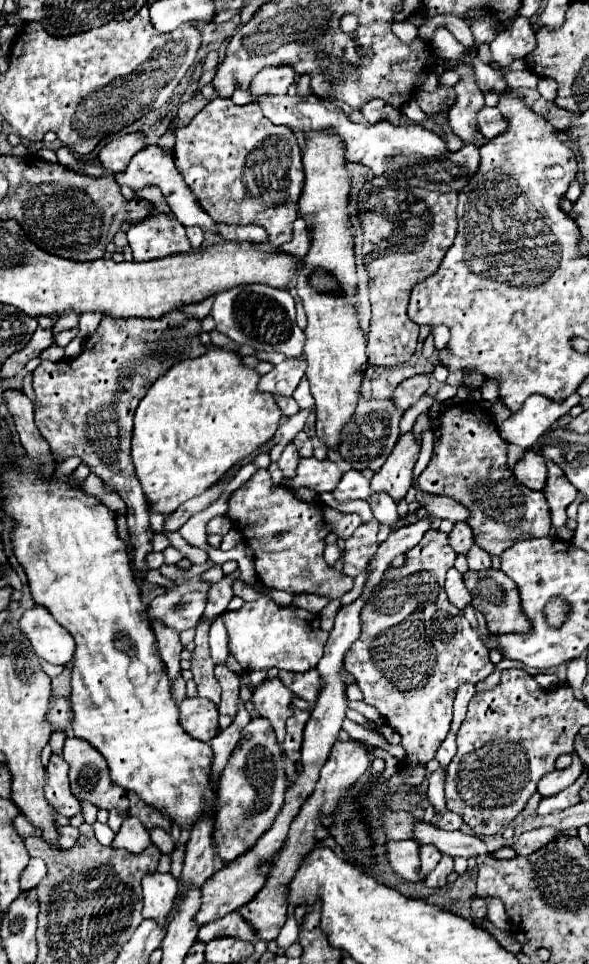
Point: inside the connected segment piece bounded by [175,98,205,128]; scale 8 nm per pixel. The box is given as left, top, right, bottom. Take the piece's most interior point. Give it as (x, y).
(189, 109)

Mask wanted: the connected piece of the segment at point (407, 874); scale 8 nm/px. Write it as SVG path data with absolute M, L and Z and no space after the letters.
M387 840L387 862L391 868L405 880L421 882L419 880L419 844L415 840Z

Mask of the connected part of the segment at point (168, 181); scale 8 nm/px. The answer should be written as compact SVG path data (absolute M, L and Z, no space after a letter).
M147 146L147 148L143 148L143 150L139 150L139 152L131 158L127 170L115 175L115 180L119 182L119 186L129 186L129 188L133 188L133 190L141 190L141 188L145 188L145 186L159 186L161 192L163 192L163 196L165 196L165 200L167 200L167 204L169 204L169 208L171 208L171 212L177 216L177 220L179 220L183 226L201 226L201 228L211 230L211 232L217 234L217 224L215 224L215 222L209 218L209 214L199 206L195 194L191 192L191 188L185 184L183 176L179 174L175 162L173 162L173 156L165 154L159 146Z

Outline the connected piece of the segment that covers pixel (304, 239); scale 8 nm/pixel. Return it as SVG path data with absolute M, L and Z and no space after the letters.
M297 216L297 220L293 222L293 240L283 244L279 250L287 252L287 254L293 254L297 258L303 258L307 254L309 246L311 246L309 242L311 242L311 230L307 228L305 220L301 216Z

